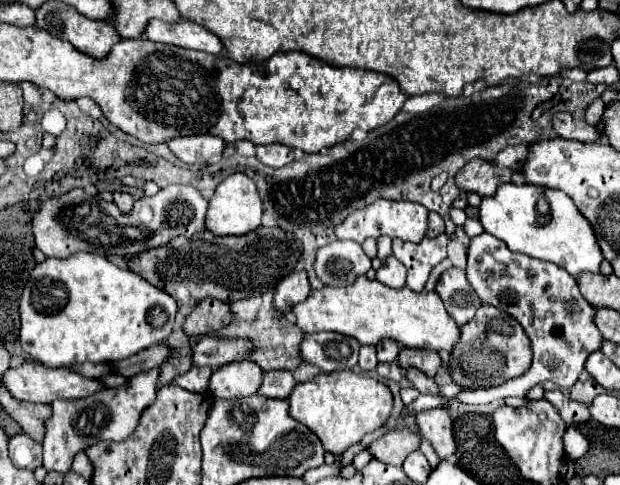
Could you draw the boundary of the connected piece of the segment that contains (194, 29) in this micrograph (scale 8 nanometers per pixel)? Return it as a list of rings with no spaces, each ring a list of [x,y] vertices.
[[[152,19],[152,21],[148,21],[142,37],[156,41],[156,43],[168,43],[168,45],[206,51],[212,55],[218,55],[220,49],[224,49],[216,35],[212,35],[208,29],[204,29],[198,23],[192,23],[188,19],[180,19],[176,23]]]

